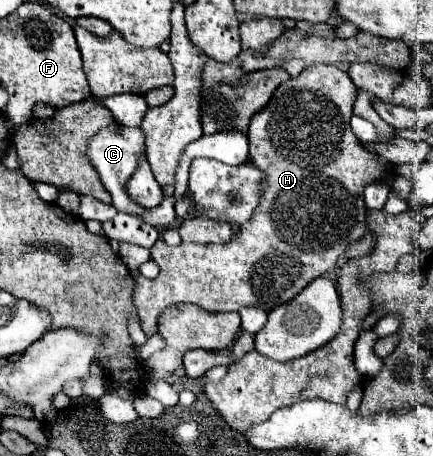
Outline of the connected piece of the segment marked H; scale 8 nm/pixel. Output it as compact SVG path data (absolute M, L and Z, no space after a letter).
M314 64L310 68L304 68L296 78L290 78L286 82L282 82L274 96L270 98L270 102L266 104L264 110L260 110L252 122L250 122L250 128L248 128L248 140L250 140L250 162L254 162L254 166L258 170L264 172L266 176L266 188L262 190L262 198L254 210L254 214L250 216L250 220L246 224L242 224L236 234L232 236L230 242L226 244L186 244L182 242L180 246L168 246L162 238L156 240L156 244L150 248L152 252L152 260L160 266L160 274L156 280L146 280L144 276L138 276L136 278L136 306L140 310L140 318L142 318L142 326L144 326L144 332L146 336L152 336L156 334L156 320L158 316L162 314L164 308L168 308L170 304L180 304L180 302L192 302L196 304L198 308L206 310L206 312L238 312L240 308L244 306L256 306L256 308L264 308L264 310L272 310L288 300L292 300L300 290L304 290L314 278L320 278L324 276L326 272L330 272L332 268L338 266L338 258L342 258L344 250L348 248L350 242L362 238L362 234L366 232L366 208L364 208L364 188L372 182L378 182L378 180L390 180L390 178L396 178L396 166L378 158L376 154L372 154L370 150L364 148L364 144L352 134L350 130L350 118L352 118L352 106L354 106L354 100L356 100L356 86L354 82L350 80L350 76L336 68L336 66L330 66L330 64Z

